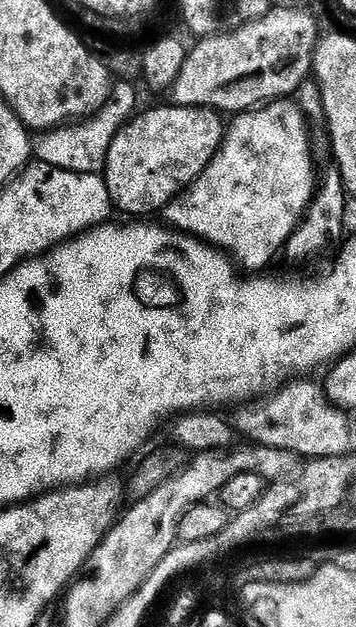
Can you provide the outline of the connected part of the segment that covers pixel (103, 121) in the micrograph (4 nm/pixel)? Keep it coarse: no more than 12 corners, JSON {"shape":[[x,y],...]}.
{"shape":[[133,83],[98,113],[35,141],[36,160],[101,173],[113,137],[138,112]]}

